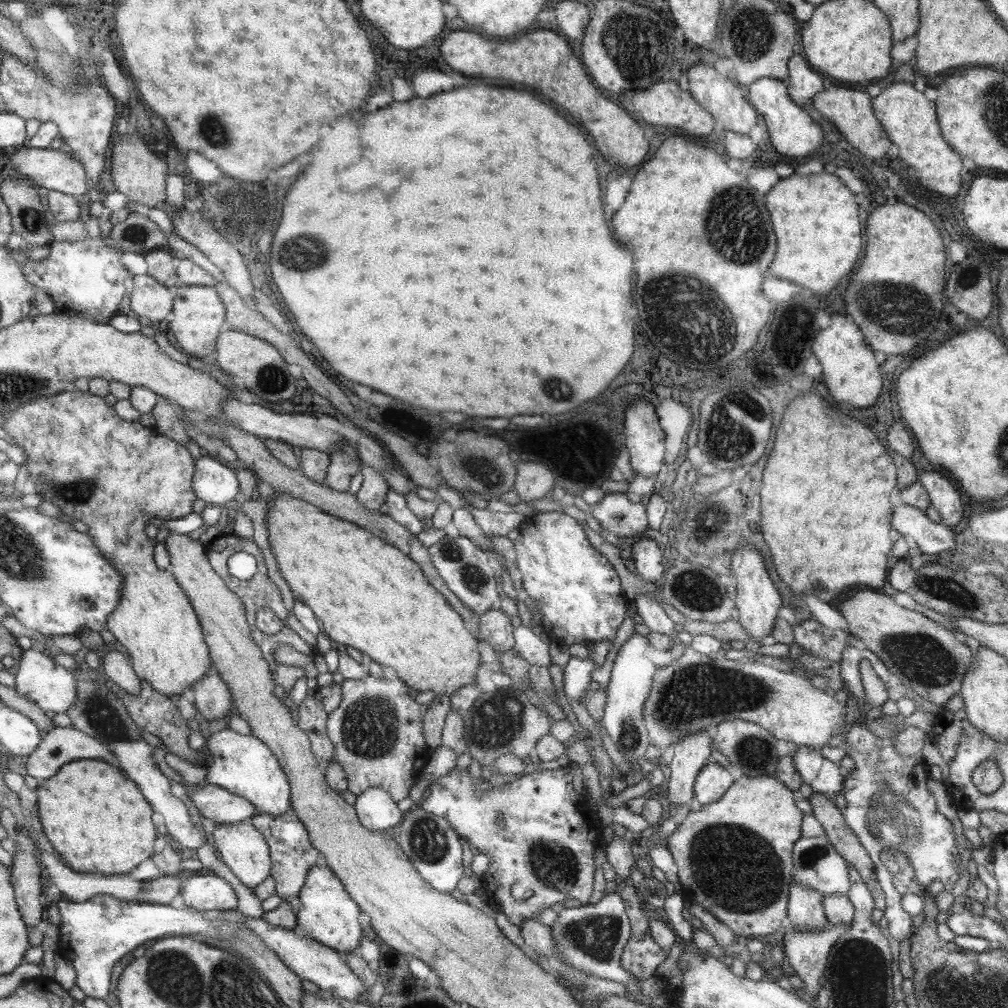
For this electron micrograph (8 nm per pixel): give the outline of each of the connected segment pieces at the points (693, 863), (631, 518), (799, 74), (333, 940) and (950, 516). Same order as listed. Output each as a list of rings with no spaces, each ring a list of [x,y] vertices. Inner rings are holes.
[[[742,775],[730,785],[730,788],[720,800],[702,805],[700,811],[690,810],[688,816],[680,822],[680,826],[664,840],[664,845],[672,853],[672,857],[674,857],[674,861],[678,866],[678,878],[680,879],[680,885],[682,885],[681,893],[686,898],[686,901],[694,901],[700,904],[702,908],[708,910],[720,922],[726,924],[738,936],[763,938],[776,932],[776,930],[780,930],[783,925],[787,925],[787,904],[790,900],[791,883],[793,882],[795,869],[792,853],[794,852],[795,842],[799,841],[801,837],[802,816],[804,815],[796,808],[792,789],[780,782],[777,777],[770,776],[750,777]]]
[[[608,493],[584,512],[618,537],[634,536],[648,530],[646,506],[641,502],[632,503],[626,493]]]
[[[794,54],[790,60],[790,82],[787,89],[794,102],[805,105],[824,90],[824,80],[804,58]]]
[[[314,866],[309,869],[306,882],[298,897],[300,897],[301,906],[296,915],[298,931],[301,934],[333,948],[341,955],[358,950],[358,944],[362,938],[362,926],[358,922],[359,903],[350,900],[351,895],[343,886],[342,880],[330,867]]]
[[[926,471],[921,472],[917,480],[926,489],[931,506],[938,511],[943,523],[952,527],[964,518],[960,490],[948,478],[934,471]]]

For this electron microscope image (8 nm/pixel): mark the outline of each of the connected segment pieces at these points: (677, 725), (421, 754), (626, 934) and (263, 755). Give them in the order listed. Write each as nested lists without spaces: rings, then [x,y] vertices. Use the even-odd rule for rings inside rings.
[[[690,647],[686,649],[676,661],[663,659],[663,665],[654,673],[650,695],[646,697],[643,713],[645,726],[650,741],[658,748],[664,750],[669,744],[684,737],[708,731],[711,726],[732,720],[755,723],[770,731],[776,739],[816,749],[829,745],[832,735],[838,730],[847,730],[846,727],[840,727],[840,712],[844,708],[840,708],[840,704],[832,696],[814,688],[806,677],[764,661],[750,660],[743,663],[727,660],[725,657],[700,654]]]
[[[368,675],[364,678],[344,679],[341,686],[342,704],[329,713],[327,734],[333,744],[334,759],[347,772],[347,789],[358,796],[364,790],[382,788],[388,791],[394,802],[408,798],[411,796],[416,776],[424,770],[424,766],[427,766],[426,762],[431,760],[428,744],[422,735],[423,717],[430,709],[430,704],[416,704],[408,696],[408,684],[400,678],[390,680]]]
[[[614,892],[606,894],[596,904],[587,903],[558,912],[557,920],[552,926],[548,926],[558,953],[570,965],[595,978],[606,978],[624,985],[630,980],[638,982],[639,980],[621,965],[624,947],[631,938],[631,922],[624,911],[624,901]]]
[[[219,724],[218,731],[211,734],[205,742],[213,760],[207,767],[206,783],[218,785],[232,794],[248,799],[257,807],[257,814],[280,816],[291,808],[291,785],[278,756],[264,740],[252,734],[232,730],[226,724]]]

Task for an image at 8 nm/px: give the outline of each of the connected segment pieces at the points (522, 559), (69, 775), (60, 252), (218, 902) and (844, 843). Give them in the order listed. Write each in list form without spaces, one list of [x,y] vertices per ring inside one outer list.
[[[562,511],[542,512],[526,517],[519,527],[520,535],[514,541],[516,566],[522,574],[524,590],[534,600],[542,613],[542,625],[539,631],[552,638],[553,642],[562,645],[582,644],[585,640],[595,642],[610,641],[616,636],[616,630],[626,618],[626,598],[620,588],[618,574],[612,564],[594,550],[586,538],[584,528],[572,516]]]
[[[84,759],[66,763],[58,776],[38,788],[39,808],[46,834],[54,846],[64,854],[64,860],[78,872],[100,872],[100,874],[128,874],[140,862],[148,860],[154,852],[156,828],[152,824],[152,808],[140,794],[136,784],[128,778],[120,766],[109,761]]]
[[[101,234],[101,240],[93,239],[78,242],[52,242],[52,252],[47,260],[39,264],[24,263],[25,274],[32,284],[42,288],[44,292],[51,295],[56,304],[64,304],[73,314],[82,315],[93,319],[98,323],[110,324],[110,320],[119,314],[120,306],[127,294],[126,280],[132,282],[132,274],[128,271],[122,256],[123,249],[118,246],[110,248],[105,238],[112,238]]]
[[[208,873],[185,879],[182,894],[187,908],[199,911],[237,910],[236,892],[220,874]]]
[[[813,793],[809,802],[812,805],[813,815],[824,827],[824,832],[831,843],[836,847],[846,862],[853,867],[858,875],[862,876],[868,890],[872,894],[875,908],[886,908],[886,896],[878,882],[875,865],[872,863],[868,851],[860,844],[858,837],[845,821],[842,811],[834,806],[832,799],[824,794]]]

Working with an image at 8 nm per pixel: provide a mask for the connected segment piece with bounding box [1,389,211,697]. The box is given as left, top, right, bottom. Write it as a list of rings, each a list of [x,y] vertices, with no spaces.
[[[75,389],[73,392],[28,403],[20,410],[1,412],[3,428],[24,448],[30,479],[36,483],[37,492],[44,501],[56,502],[64,508],[66,516],[74,516],[92,528],[92,536],[103,553],[124,575],[123,600],[110,618],[109,630],[116,636],[129,655],[129,662],[140,680],[146,680],[160,694],[173,696],[185,694],[195,682],[209,671],[210,648],[207,646],[203,626],[195,608],[188,602],[187,594],[179,586],[175,575],[154,564],[154,546],[148,540],[144,528],[150,518],[178,520],[192,511],[194,494],[195,457],[191,451],[175,439],[154,434],[154,428],[146,428],[138,421],[128,422],[120,416],[116,405],[108,404],[103,397]]]

